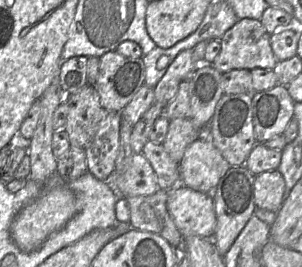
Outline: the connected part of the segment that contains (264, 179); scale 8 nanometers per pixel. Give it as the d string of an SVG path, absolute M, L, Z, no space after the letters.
M278 170L262 172L254 179L257 208L277 212L285 200L285 181Z

